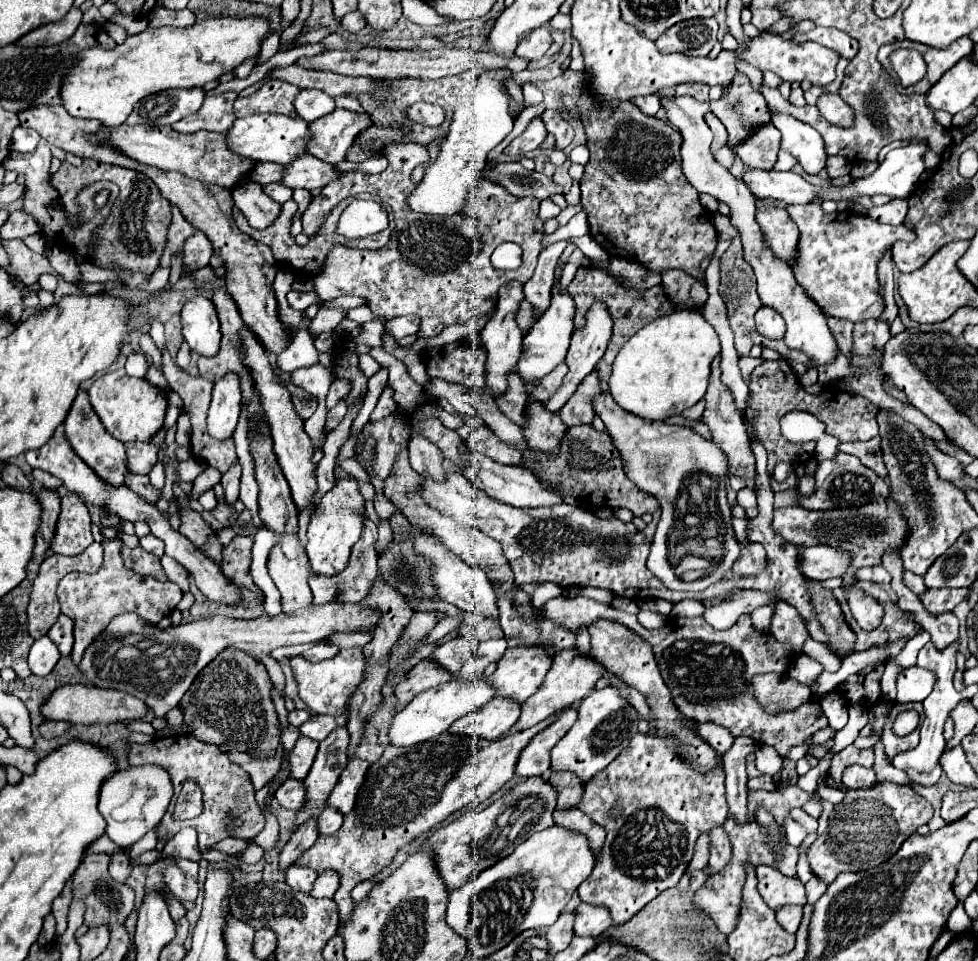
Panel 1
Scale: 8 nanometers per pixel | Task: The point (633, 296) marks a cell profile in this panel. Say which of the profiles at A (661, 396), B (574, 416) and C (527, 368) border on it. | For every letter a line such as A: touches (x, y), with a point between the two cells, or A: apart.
A: touches (628, 340)
B: touches (598, 379)
C: touches (575, 306)

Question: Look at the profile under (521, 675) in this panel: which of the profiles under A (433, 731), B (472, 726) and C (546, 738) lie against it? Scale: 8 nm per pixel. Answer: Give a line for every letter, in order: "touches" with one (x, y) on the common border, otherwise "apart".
A: touches (491, 686)
B: touches (507, 698)
C: apart

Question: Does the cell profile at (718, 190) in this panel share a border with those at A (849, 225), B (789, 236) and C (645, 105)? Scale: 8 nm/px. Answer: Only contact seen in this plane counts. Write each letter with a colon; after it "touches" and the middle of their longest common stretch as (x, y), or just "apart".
A: touches (807, 294)
B: touches (767, 243)
C: touches (658, 99)

